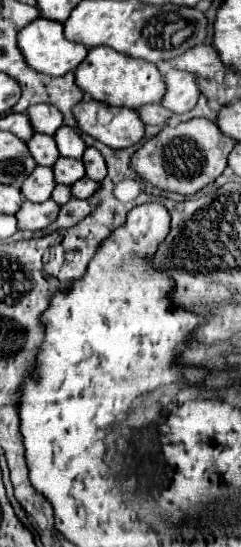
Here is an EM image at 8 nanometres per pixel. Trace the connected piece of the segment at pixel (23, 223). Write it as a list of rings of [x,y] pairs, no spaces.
[[[52,198],[46,202],[24,202],[22,208],[16,212],[18,228],[20,230],[44,230],[48,224],[52,224],[60,214],[60,204],[56,204]]]

